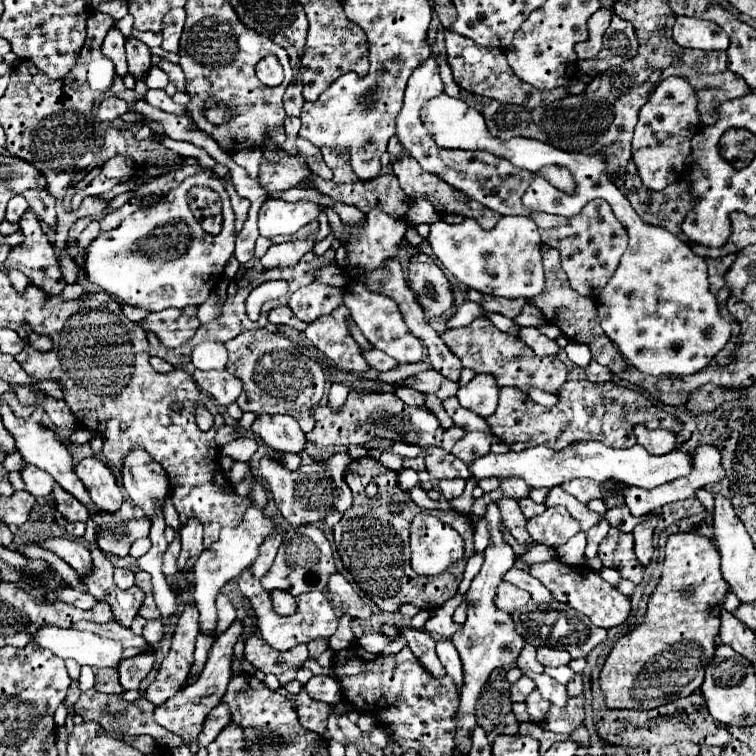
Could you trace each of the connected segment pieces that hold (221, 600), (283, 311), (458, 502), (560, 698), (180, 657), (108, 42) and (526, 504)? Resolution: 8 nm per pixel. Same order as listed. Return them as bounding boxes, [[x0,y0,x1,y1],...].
[[216,594,236,634],[268,306,308,332],[450,478,474,514],[528,674,568,706],[146,606,198,706],[100,24,128,76],[518,498,546,520]]

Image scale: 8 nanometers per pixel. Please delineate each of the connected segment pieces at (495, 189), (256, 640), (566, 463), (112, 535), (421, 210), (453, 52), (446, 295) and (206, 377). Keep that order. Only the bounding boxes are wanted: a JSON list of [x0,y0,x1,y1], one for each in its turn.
[[396,58,534,214],[244,634,308,686],[468,442,692,488],[88,506,150,556],[408,200,440,226],[444,30,570,108],[408,256,454,316],[194,370,242,404]]

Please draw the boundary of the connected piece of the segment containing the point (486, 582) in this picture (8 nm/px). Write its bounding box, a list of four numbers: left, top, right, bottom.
[452,502,526,752]

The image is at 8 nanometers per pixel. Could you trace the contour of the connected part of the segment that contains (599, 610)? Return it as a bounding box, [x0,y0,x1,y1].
[530,562,630,628]

